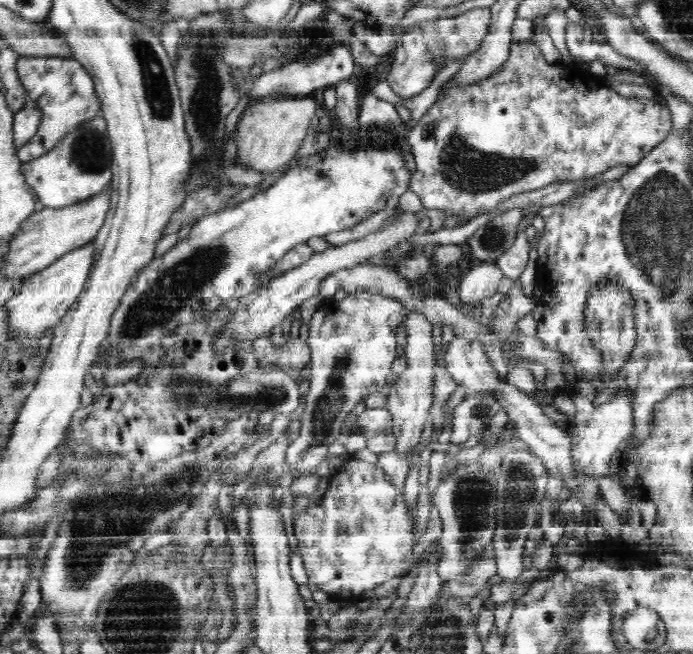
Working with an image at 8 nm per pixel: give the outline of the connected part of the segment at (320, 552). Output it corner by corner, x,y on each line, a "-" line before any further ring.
349,454
347,458
344,459
343,466
335,471
330,478
329,487
324,497
321,499
316,499
309,506
306,512
300,515
294,515
293,529
296,538
298,539
298,550
300,555
302,555
303,565
305,566
309,582
313,582
317,590
323,590
324,592
332,592
332,599
340,599
344,597
361,597
365,590
372,590
379,584
384,584
388,582
391,578
402,577
406,575
409,571
411,564
411,555
413,554
413,548
417,544
418,540
415,540
413,528
416,516
416,509
412,516
407,514
407,506
404,499
404,489
396,489
392,481
388,479
388,476
384,474
384,471
380,469
378,464
372,464
371,462
364,462
363,460
358,460
352,458

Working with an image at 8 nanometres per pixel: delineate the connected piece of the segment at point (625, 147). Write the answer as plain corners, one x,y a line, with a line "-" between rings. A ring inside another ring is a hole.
532,40
527,42
515,41
510,47
509,60
506,62
505,68
495,76
490,76
489,80
476,82
476,84
457,84
457,82
453,82
453,79
447,79
441,86
444,92
437,96
437,101
416,123
415,127
403,122
397,116
396,104
378,99
371,92
365,94
359,108
358,124
361,128
376,124
376,126
384,129
386,133
396,134
398,144
410,146
416,163
416,171
411,176
409,189
419,196
422,206
428,210
438,208
445,210
449,214
473,218
476,214
490,212
500,202
515,194
538,190
553,182
572,182
576,179
589,179
591,176
604,172
607,168
620,163
626,163
628,166
637,165
652,149
659,146
668,137
673,126
671,110
668,109
668,105
660,97
655,97
654,99
624,97
616,93
608,84
605,84
603,78
598,78
589,71
583,71
578,64
572,61
565,59
560,63
548,64
541,50

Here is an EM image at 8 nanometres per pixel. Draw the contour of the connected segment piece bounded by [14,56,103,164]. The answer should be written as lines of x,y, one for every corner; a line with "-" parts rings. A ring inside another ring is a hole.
21,56
17,59
14,69
21,85
26,89
29,100
41,110
41,121
36,136
30,138
25,146
17,149
17,157
22,164
30,163
46,154
86,120
90,121
101,115
99,111
103,103
95,89
95,81
78,60

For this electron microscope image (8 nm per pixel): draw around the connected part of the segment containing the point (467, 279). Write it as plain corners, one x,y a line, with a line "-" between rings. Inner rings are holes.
495,262
472,263
472,268
457,282
454,289
459,302
472,304
495,294
502,278
504,273

